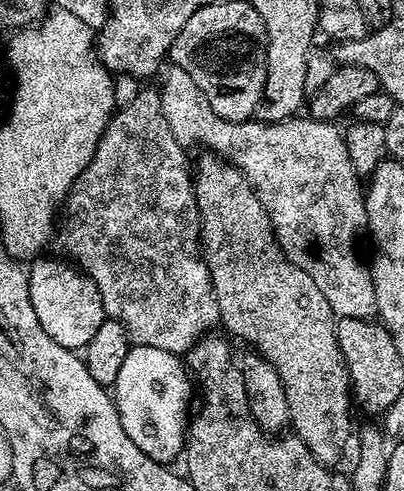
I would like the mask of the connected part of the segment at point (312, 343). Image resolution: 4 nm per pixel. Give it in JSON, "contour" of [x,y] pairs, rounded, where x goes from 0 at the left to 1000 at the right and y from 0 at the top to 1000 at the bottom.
{"contour":[[[500,314],[490,334],[485,326],[485,348],[478,352],[480,363],[480,401],[485,403],[485,420],[490,422],[490,452],[495,458],[495,495],[500,501],[500,519],[510,525],[510,540],[520,550],[520,564],[535,599],[535,615],[540,617],[540,642],[545,646],[547,666],[572,686],[592,684],[609,701],[621,701],[621,711],[634,713],[636,723],[651,725],[678,747],[683,762],[693,762],[693,778],[703,782],[703,802],[713,802],[713,843],[718,845],[718,872],[725,886],[738,888],[762,908],[762,916],[772,916],[777,931],[797,945],[827,949],[837,935],[847,929],[847,919],[856,912],[856,902],[869,902],[871,880],[866,888],[866,823],[871,831],[871,784],[866,780],[866,764],[856,752],[856,739],[847,727],[847,715],[837,703],[837,670],[832,666],[832,646],[824,631],[812,623],[812,607],[802,607],[802,599],[792,599],[792,582],[782,582],[782,574],[772,574],[772,566],[752,550],[743,550],[743,542],[733,542],[718,532],[715,521],[698,511],[688,489],[678,483],[678,462],[663,444],[663,436],[653,428],[653,420],[644,411],[644,403],[629,393],[629,383],[614,371],[614,363],[601,350],[569,334],[562,326],[552,326],[545,318],[527,314]]]}

